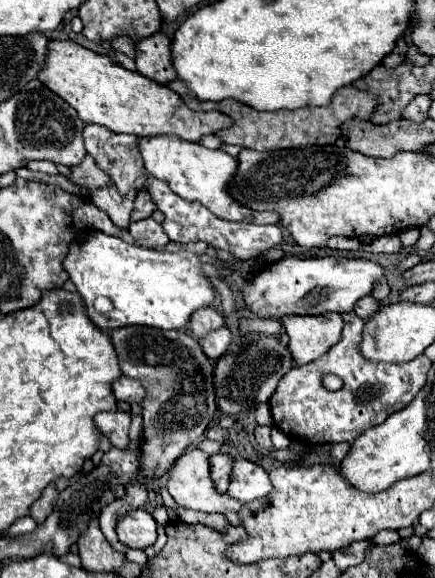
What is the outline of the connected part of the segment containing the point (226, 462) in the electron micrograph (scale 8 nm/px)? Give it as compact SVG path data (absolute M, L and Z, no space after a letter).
M218 452L212 456L212 476L214 476L214 484L220 492L226 492L228 490L228 484L230 484L230 474L232 474L232 466L234 466L234 456L230 454L224 454L224 452Z

